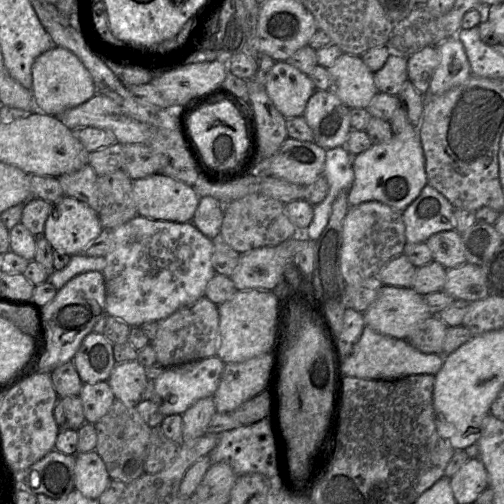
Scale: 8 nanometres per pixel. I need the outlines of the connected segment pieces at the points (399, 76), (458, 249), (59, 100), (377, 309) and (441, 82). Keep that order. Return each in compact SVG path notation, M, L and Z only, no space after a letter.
M393 52L384 66L374 73L374 82L379 93L398 96L406 80L407 58Z
M456 230L433 234L425 243L431 250L434 261L440 263L446 269L466 263L461 234Z
M54 45L33 63L31 92L37 110L58 116L92 98L96 94L96 88L93 78L79 58L69 50Z
M383 285L376 299L363 313L365 325L376 332L392 338L407 340L416 327L432 316L424 300L424 295L413 288Z
M455 36L442 42L438 49L441 61L429 85L429 95L443 94L471 76L471 67L461 41Z

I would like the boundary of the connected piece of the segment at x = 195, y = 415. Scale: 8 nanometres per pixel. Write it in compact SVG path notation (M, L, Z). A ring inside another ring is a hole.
M206 397L197 401L182 414L184 440L191 440L206 434L208 424L216 411L214 398Z

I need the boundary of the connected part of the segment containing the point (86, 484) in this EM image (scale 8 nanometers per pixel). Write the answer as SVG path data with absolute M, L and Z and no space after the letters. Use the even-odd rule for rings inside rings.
M96 451L75 455L75 489L83 496L97 499L110 483L105 463Z

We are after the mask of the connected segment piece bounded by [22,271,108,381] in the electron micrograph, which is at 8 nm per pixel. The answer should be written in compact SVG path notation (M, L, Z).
M89 271L69 280L55 298L43 306L35 364L22 381L40 372L51 373L58 366L72 361L85 337L106 314L106 286L102 272Z

